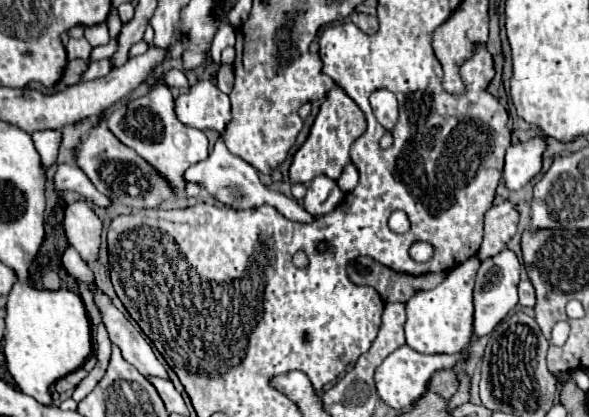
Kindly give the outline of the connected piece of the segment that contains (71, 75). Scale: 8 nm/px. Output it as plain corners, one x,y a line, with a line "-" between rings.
74,59
74,61
70,61
68,65
66,65
66,69
64,69
64,75
62,75
62,81
64,81
64,85
74,85
78,79
80,79
80,75
82,75
82,71
88,67
88,63
84,61
84,59

